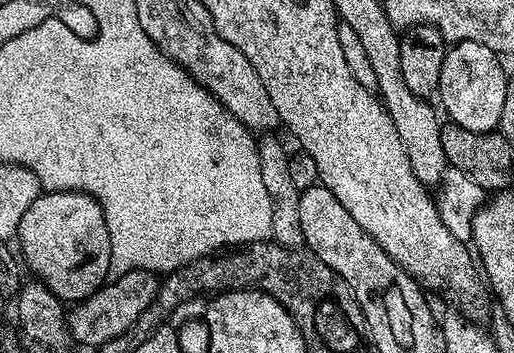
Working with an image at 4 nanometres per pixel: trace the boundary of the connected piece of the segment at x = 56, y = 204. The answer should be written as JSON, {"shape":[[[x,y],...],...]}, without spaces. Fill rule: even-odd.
{"shape":[[[40,192],[21,218],[18,241],[17,249],[26,268],[30,272],[32,269],[43,286],[64,303],[78,303],[91,297],[112,272],[109,231],[103,208],[88,193]]]}

